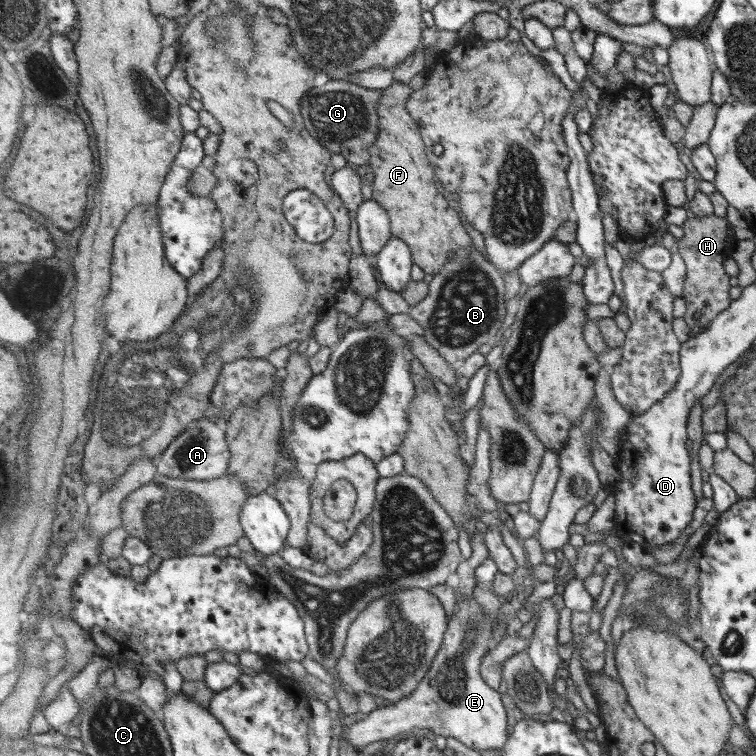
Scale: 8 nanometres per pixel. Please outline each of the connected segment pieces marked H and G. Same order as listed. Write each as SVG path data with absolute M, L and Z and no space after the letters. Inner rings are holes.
M714 214L704 217L687 218L682 224L684 235L678 240L679 253L686 264L686 279L684 282L684 293L682 298L689 305L689 310L683 319L689 328L705 328L732 303L729 290L731 290L731 276L725 272L723 262L731 257L734 252L735 240L730 239L730 225L724 218ZM697 312L702 313L698 321Z
M329 80L324 85L313 87L302 100L301 112L305 118L307 130L319 144L325 146L331 153L342 155L346 161L355 166L369 164L370 148L373 147L380 134L379 127L379 104L382 97L382 89L365 88L353 84L348 80Z

